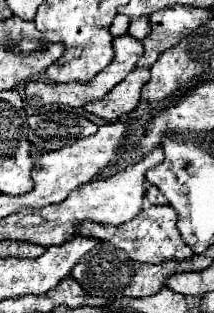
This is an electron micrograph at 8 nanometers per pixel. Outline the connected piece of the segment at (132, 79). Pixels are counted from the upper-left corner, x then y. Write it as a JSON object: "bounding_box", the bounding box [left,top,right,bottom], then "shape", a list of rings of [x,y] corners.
{"bounding_box":[84,68,150,120],"shape":[[[136,68],[118,86],[114,86],[112,92],[108,92],[100,100],[88,102],[84,108],[104,120],[118,120],[138,106],[140,88],[146,82],[146,78],[150,78],[148,68]]]}

